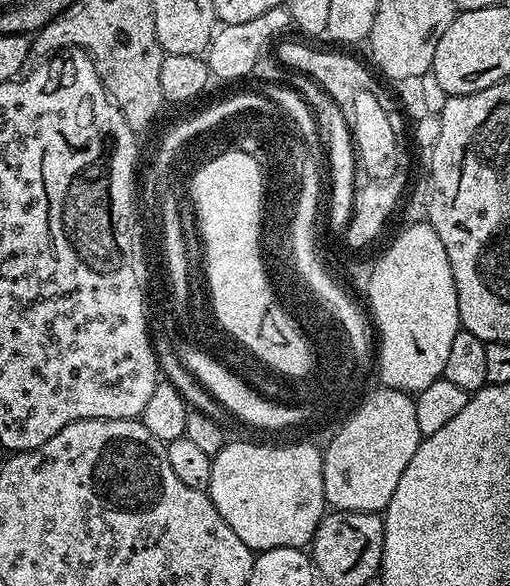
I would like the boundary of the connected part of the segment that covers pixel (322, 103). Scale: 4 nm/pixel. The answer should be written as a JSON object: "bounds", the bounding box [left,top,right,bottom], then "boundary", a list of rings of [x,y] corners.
{"bounds":[277,65,358,224],"boundary":[[[281,65],[281,74],[277,74],[277,84],[293,90],[309,106],[313,118],[317,122],[317,131],[321,135],[323,150],[329,153],[329,178],[333,181],[333,195],[329,198],[329,218],[330,223],[345,224],[352,216],[353,198],[355,187],[358,185],[357,173],[357,156],[353,148],[353,135],[346,114],[335,104],[335,100],[327,93],[314,78],[308,78],[297,70],[288,70]]]}

